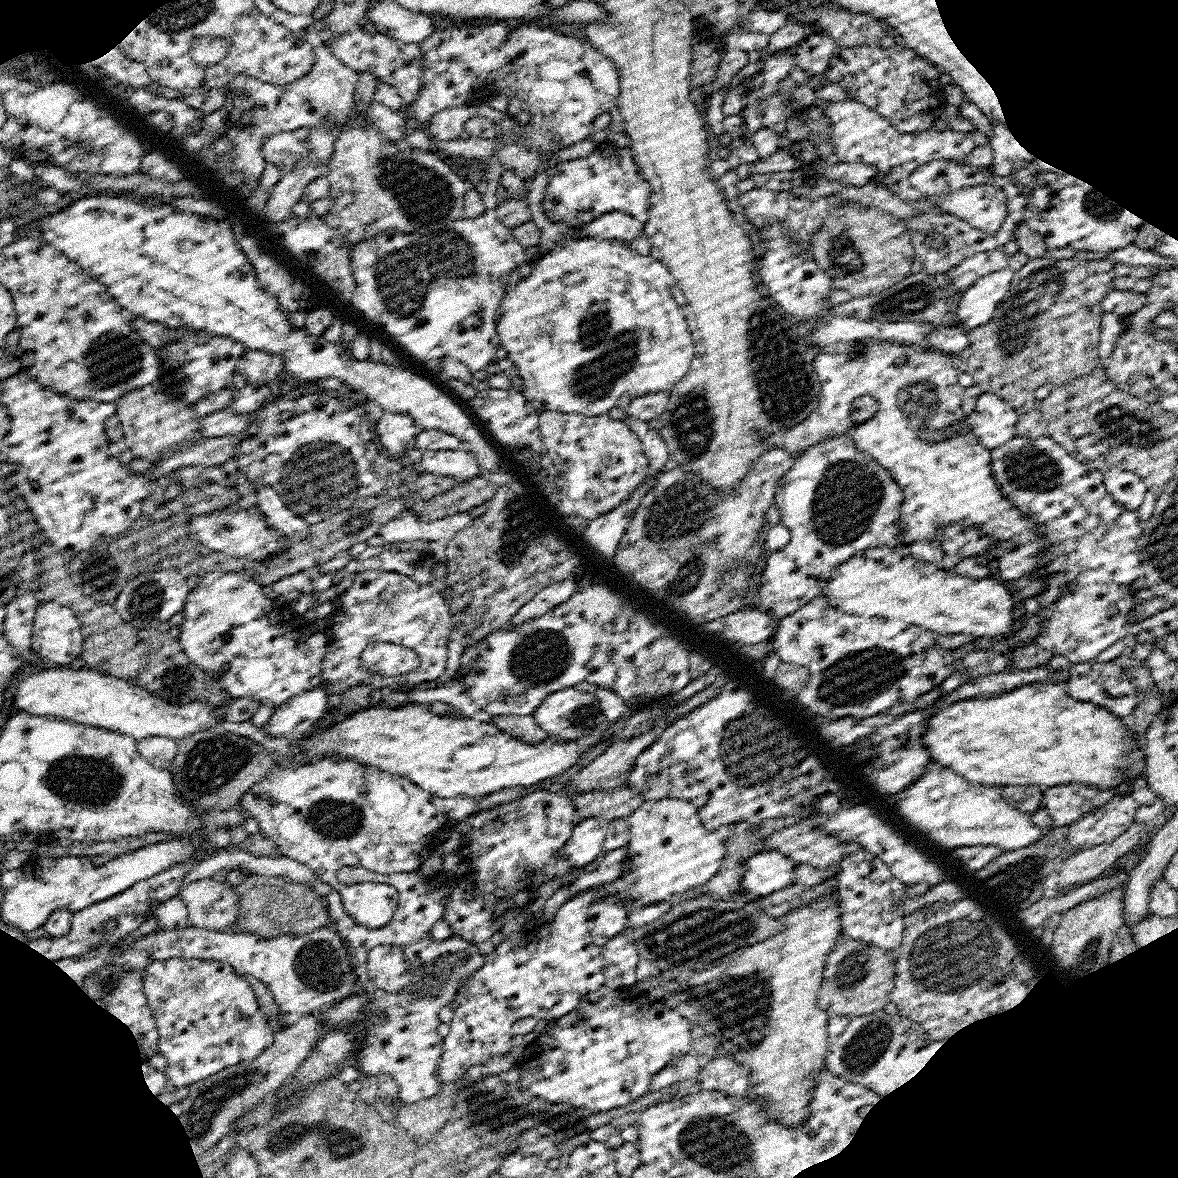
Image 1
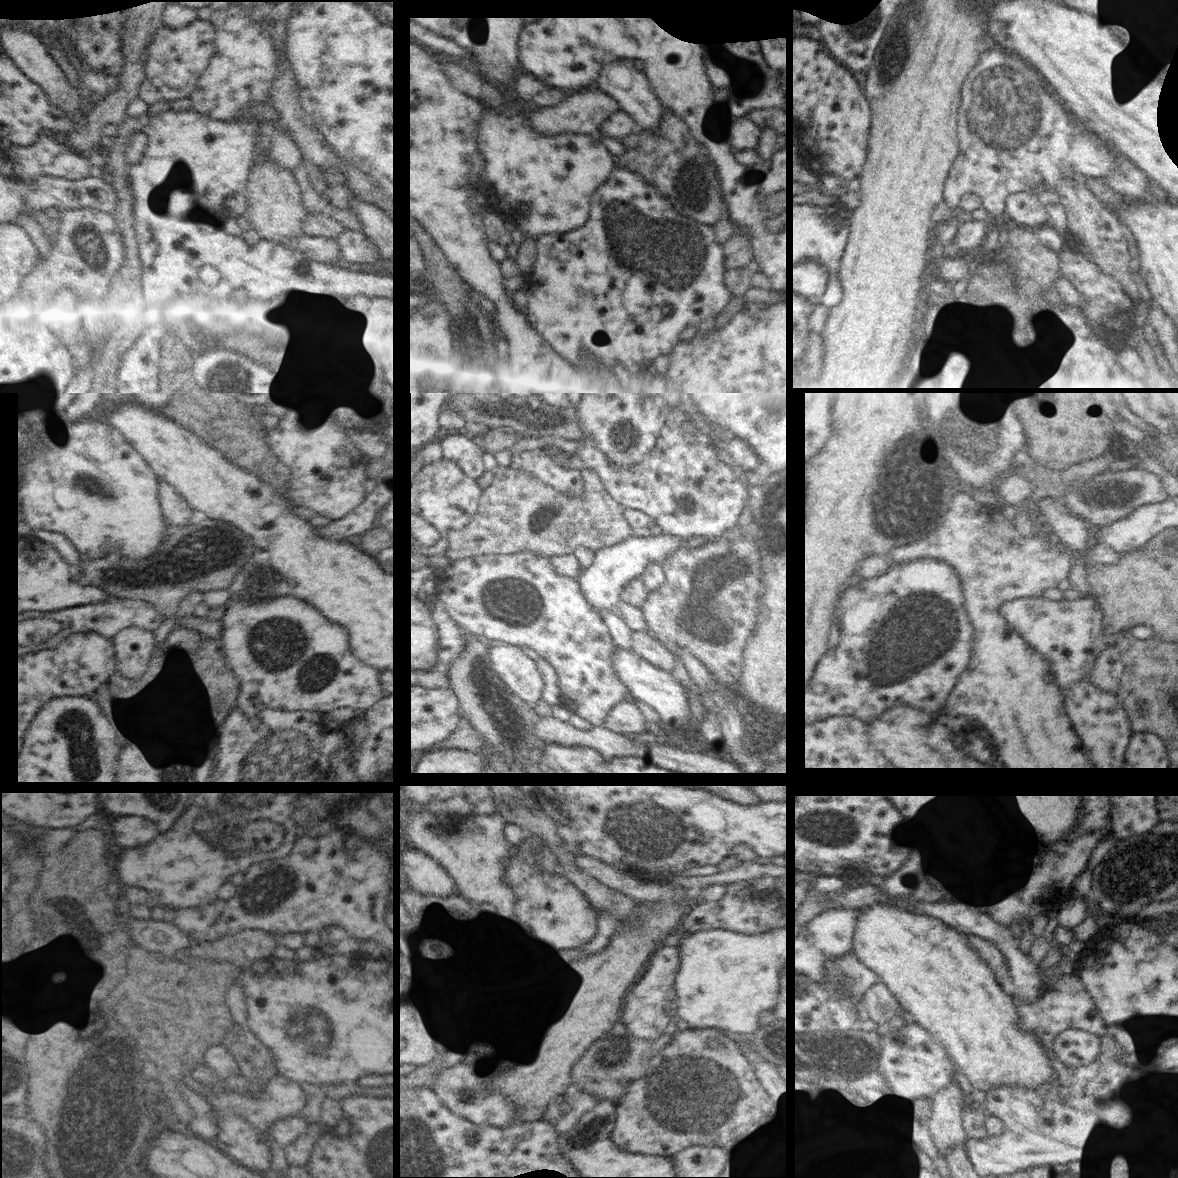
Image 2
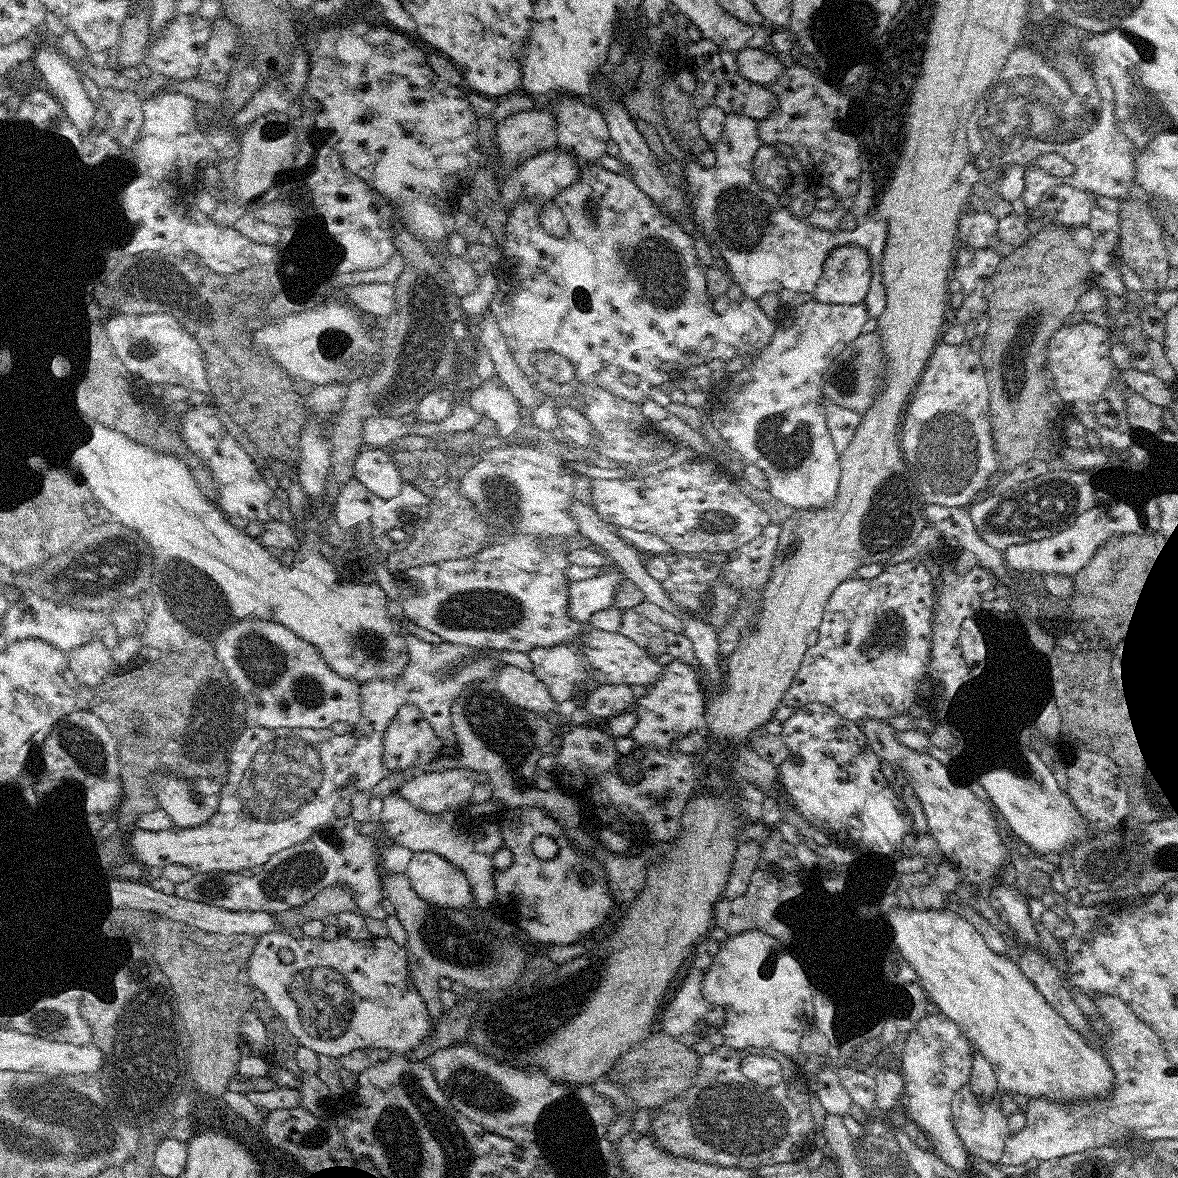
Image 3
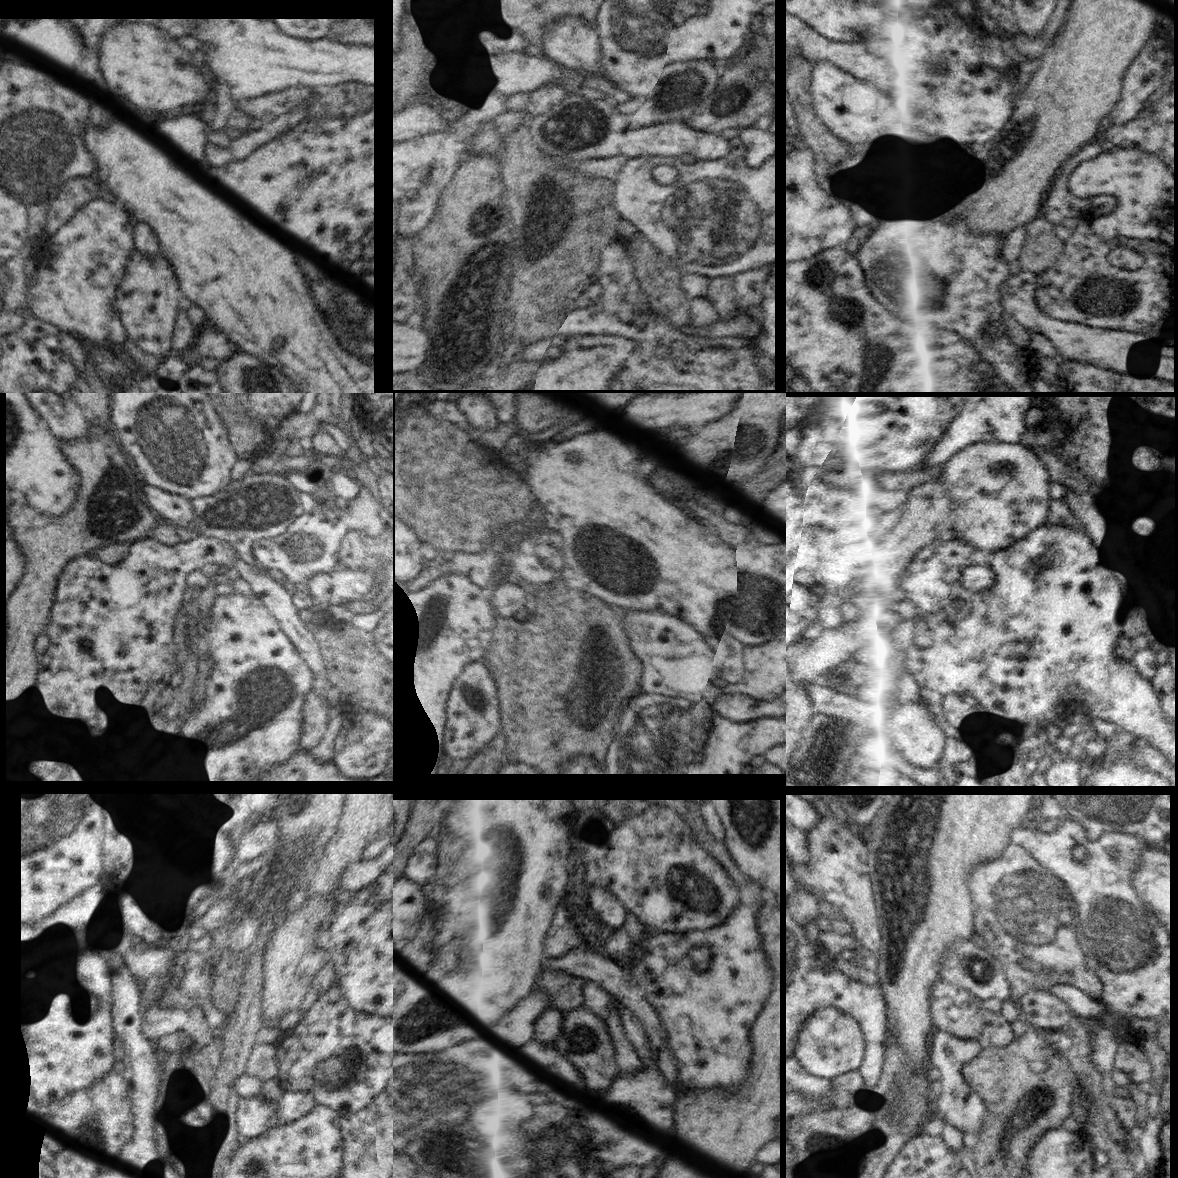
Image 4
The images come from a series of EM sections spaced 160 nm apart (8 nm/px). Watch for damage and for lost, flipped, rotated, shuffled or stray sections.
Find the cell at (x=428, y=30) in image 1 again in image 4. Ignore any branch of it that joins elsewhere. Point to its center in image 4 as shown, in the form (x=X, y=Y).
(x=802, y=814)

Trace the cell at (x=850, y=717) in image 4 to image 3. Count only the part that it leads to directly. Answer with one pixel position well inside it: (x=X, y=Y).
(x=380, y=300)

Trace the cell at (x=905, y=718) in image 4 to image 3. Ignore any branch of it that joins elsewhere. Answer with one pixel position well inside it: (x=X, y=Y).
(x=494, y=401)

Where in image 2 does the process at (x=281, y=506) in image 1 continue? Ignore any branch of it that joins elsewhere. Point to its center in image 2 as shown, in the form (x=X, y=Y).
(x=421, y=405)

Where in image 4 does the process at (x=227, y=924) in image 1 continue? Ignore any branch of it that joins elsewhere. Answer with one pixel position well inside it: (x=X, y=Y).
(x=510, y=597)

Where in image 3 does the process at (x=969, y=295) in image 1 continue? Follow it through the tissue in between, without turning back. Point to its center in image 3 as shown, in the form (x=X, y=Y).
(x=1071, y=552)

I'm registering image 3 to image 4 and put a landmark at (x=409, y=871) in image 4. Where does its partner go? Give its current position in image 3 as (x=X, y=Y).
(x=366, y=476)

